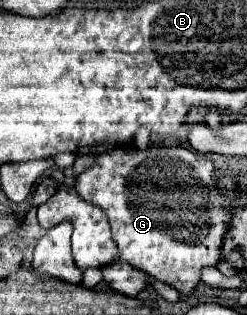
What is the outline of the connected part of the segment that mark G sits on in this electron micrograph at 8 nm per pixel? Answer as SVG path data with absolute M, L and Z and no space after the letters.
M149 147L147 151L141 151L141 149L113 149L113 151L107 151L107 153L101 153L95 163L81 173L81 177L77 179L75 183L75 189L79 191L79 195L85 199L85 201L91 201L95 205L99 205L101 209L107 211L109 219L111 219L111 231L113 231L113 239L119 247L119 257L131 265L135 265L137 269L149 273L151 277L155 277L157 281L161 283L167 283L171 287L175 287L179 293L183 295L189 295L191 291L195 291L203 281L201 281L201 269L205 267L215 267L219 257L221 257L221 239L225 237L225 231L229 227L229 215L227 211L231 209L229 201L223 197L223 193L217 189L217 175L215 175L215 165L213 161L209 161L205 155L201 153L195 153L195 151L189 151L189 149L183 149L183 147Z

